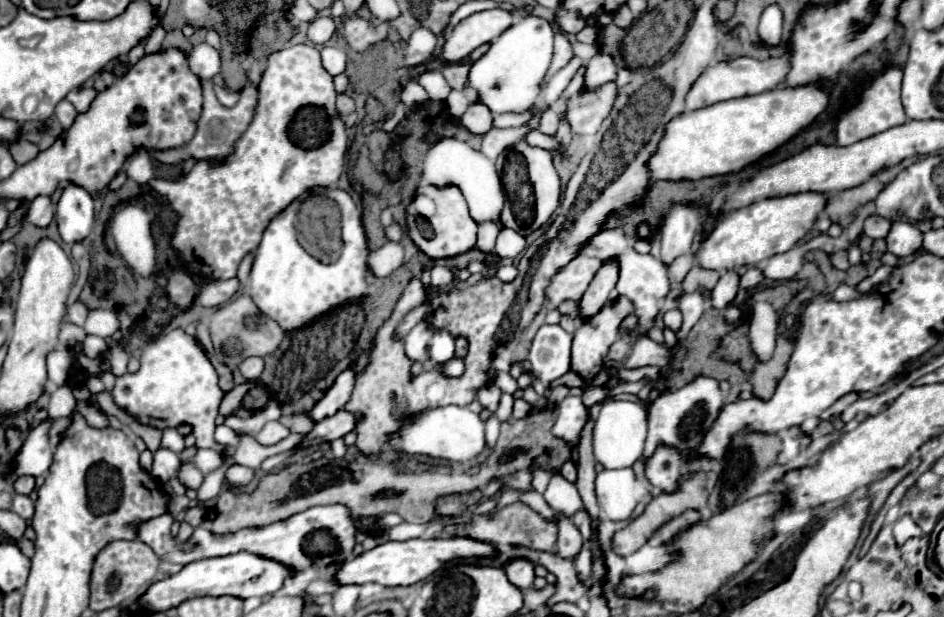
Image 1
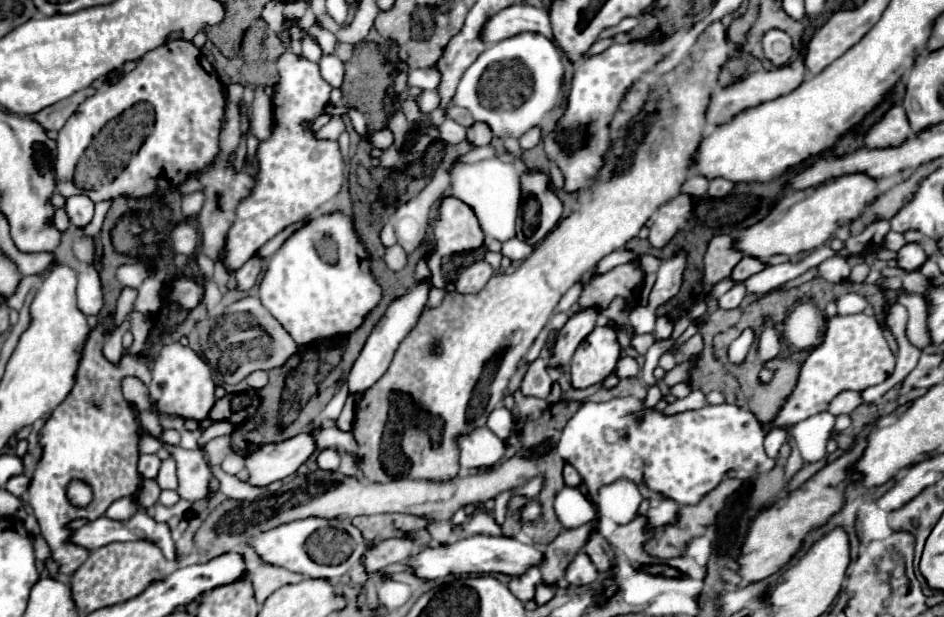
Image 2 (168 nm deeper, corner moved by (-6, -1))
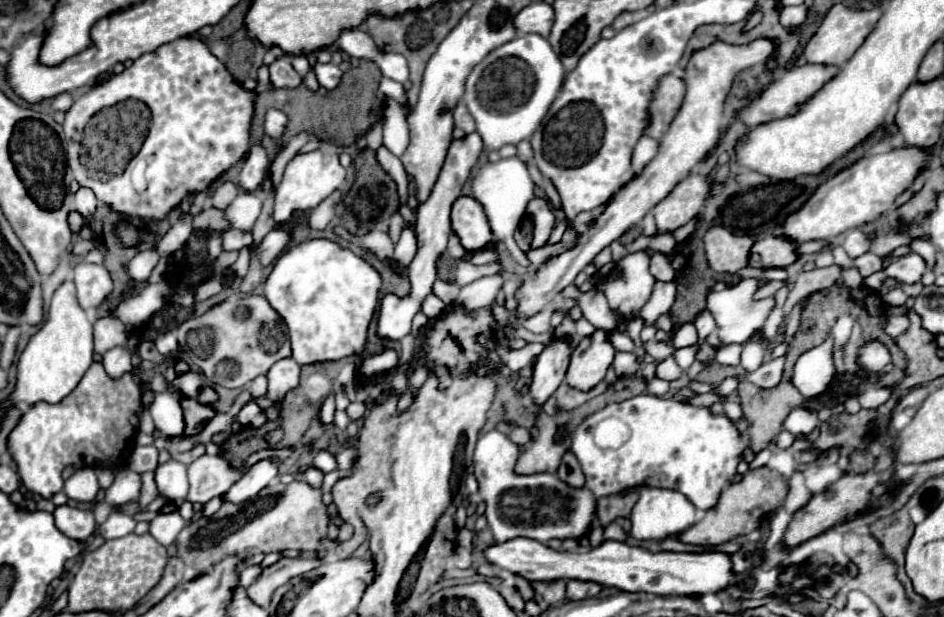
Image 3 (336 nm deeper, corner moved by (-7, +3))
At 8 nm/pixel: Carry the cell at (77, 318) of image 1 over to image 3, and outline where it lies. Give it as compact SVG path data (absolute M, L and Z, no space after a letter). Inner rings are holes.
M81 261L75 267L73 281L77 287L77 301L83 309L99 307L107 299L107 295L113 291L111 275L103 265Z

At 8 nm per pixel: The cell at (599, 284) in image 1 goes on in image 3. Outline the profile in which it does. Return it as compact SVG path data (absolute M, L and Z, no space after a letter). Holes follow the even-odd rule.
M555 341L555 345L545 347L533 367L533 381L529 385L527 399L541 407L565 379L567 367L569 367L569 343Z

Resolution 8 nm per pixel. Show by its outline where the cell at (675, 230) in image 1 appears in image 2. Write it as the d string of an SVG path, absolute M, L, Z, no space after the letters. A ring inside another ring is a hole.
M680 251L674 257L662 261L662 265L658 269L658 279L656 279L656 283L652 287L652 293L650 293L650 303L648 305L652 309L666 303L670 297L674 297L678 293L682 273L684 273L686 265L688 265L686 251Z

